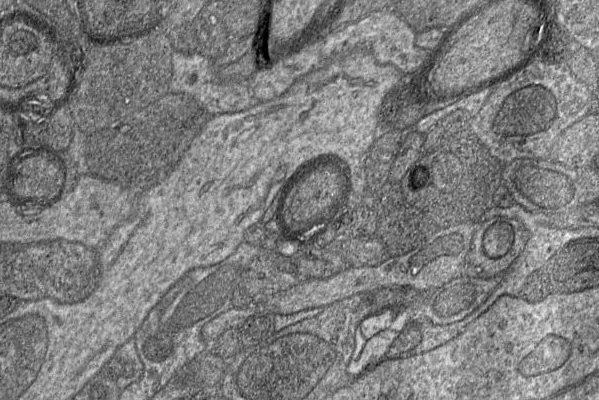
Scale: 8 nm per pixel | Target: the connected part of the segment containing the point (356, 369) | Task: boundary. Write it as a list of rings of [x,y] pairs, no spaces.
[[[360,326],[356,336],[356,348],[349,364],[349,371],[355,376],[359,376],[366,371],[366,367],[373,360],[383,361],[386,354],[400,333],[394,330],[383,330],[371,339],[362,337]]]

